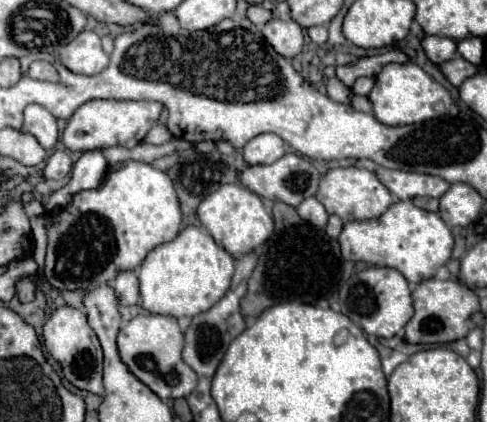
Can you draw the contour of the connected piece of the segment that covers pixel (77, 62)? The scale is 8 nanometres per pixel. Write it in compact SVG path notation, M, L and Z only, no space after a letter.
M81 31L73 43L65 45L59 55L61 63L81 75L97 75L109 65L109 55L101 47L101 39L93 31Z

